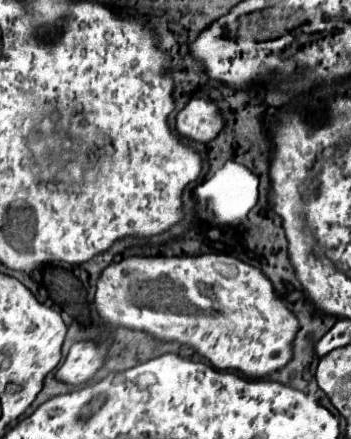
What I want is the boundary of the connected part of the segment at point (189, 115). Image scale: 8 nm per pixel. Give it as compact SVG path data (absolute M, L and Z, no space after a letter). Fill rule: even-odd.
M192 98L184 110L178 112L178 132L196 142L214 140L224 128L224 118L218 106L206 98Z

